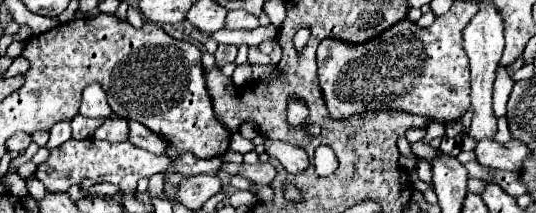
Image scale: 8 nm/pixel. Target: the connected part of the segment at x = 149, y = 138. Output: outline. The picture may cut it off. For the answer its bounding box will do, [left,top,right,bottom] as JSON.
[128,121,170,155]

